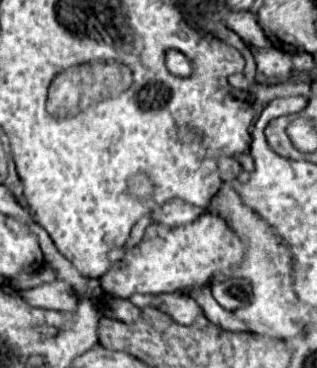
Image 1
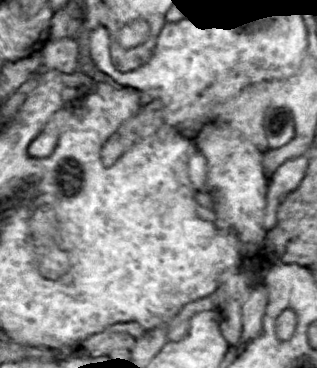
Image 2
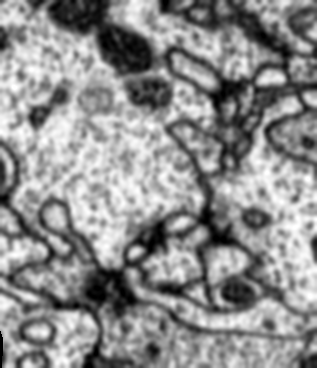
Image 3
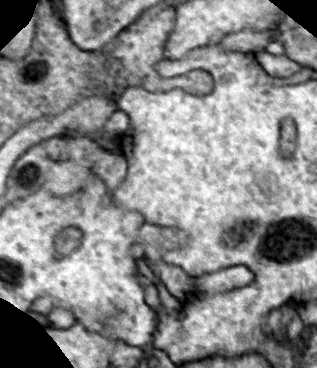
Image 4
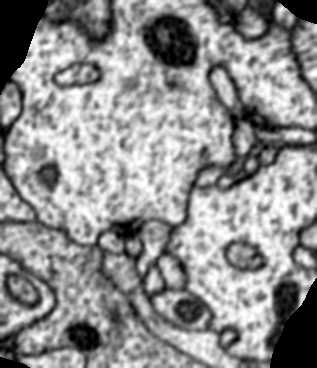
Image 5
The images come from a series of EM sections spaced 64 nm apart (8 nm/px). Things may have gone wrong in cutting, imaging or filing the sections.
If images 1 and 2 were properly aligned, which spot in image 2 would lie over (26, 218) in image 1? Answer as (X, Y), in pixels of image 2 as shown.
(172, 320)

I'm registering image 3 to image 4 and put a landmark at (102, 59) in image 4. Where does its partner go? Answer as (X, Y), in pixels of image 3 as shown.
(96, 306)

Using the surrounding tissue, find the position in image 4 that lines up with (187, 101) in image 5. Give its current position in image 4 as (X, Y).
(229, 237)

